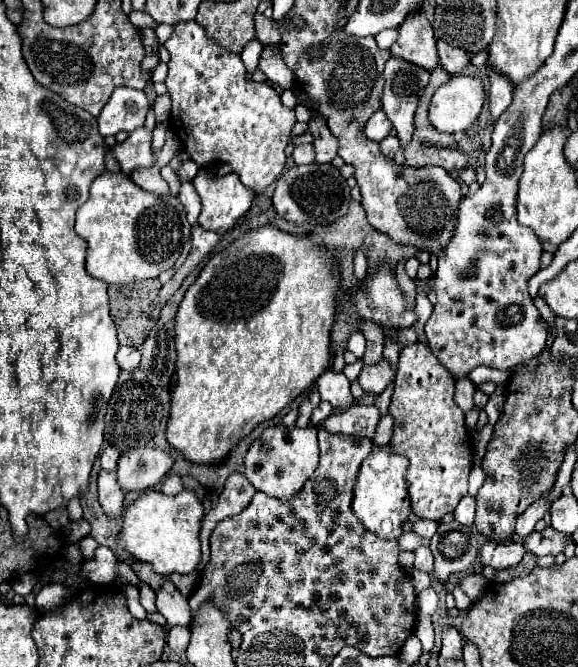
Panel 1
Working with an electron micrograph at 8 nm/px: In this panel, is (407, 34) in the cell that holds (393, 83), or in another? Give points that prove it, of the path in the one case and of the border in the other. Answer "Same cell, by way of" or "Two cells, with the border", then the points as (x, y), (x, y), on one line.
Two cells, with the border (391, 56), (405, 59), (406, 61), (409, 61), (414, 65), (422, 66), (424, 69), (427, 69), (431, 72)

